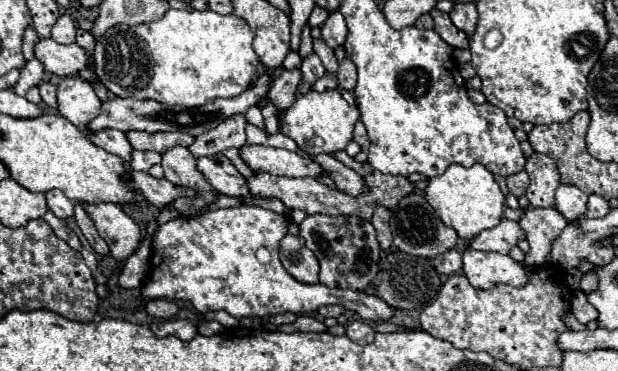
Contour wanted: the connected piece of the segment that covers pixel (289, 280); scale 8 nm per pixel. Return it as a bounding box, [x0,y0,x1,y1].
[142,207,392,321]

